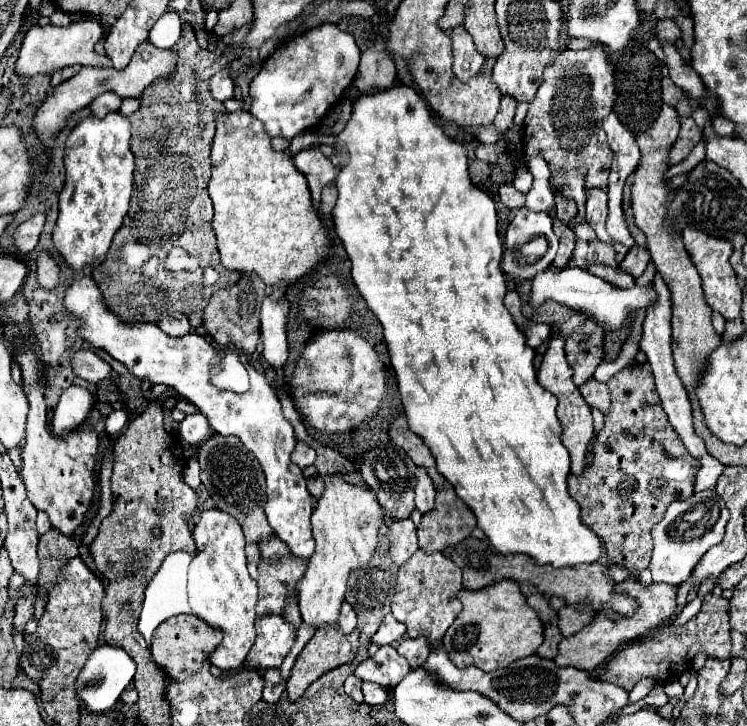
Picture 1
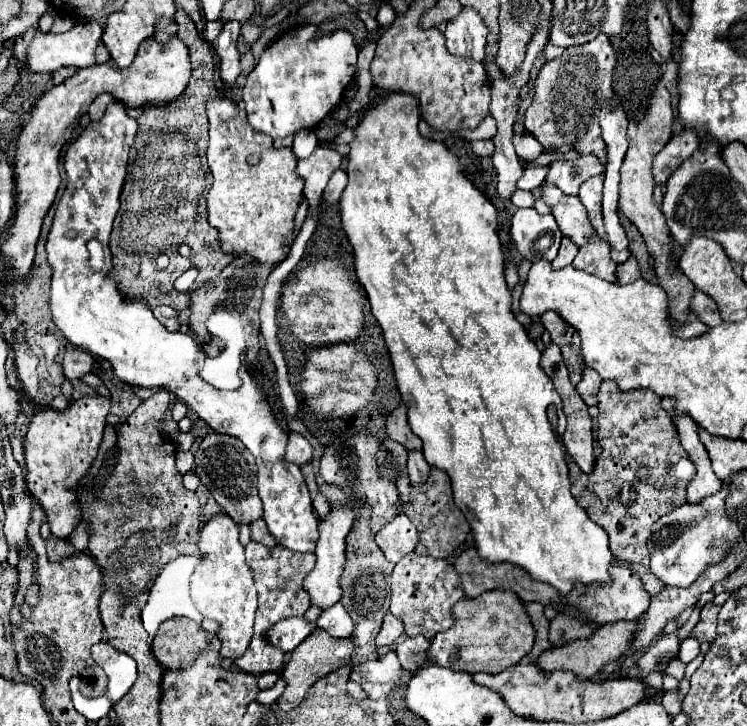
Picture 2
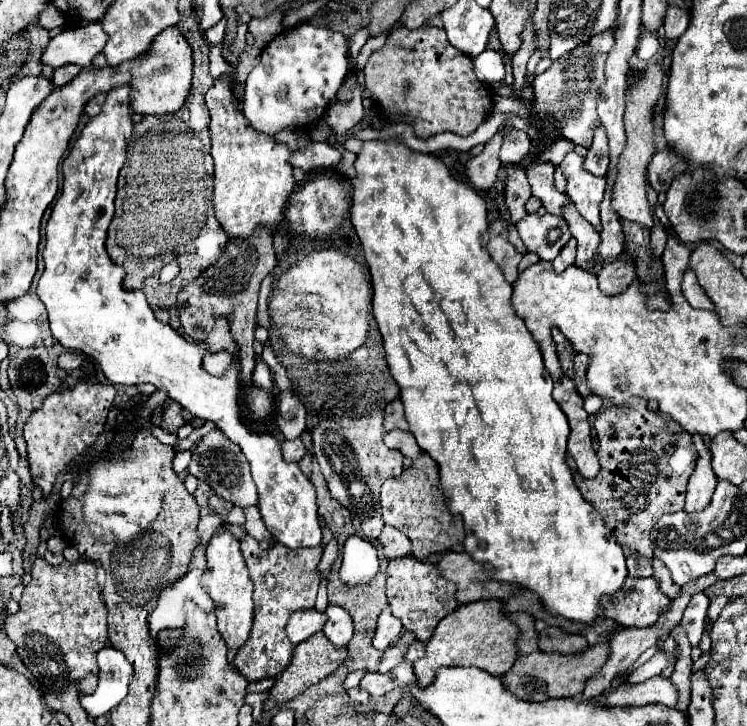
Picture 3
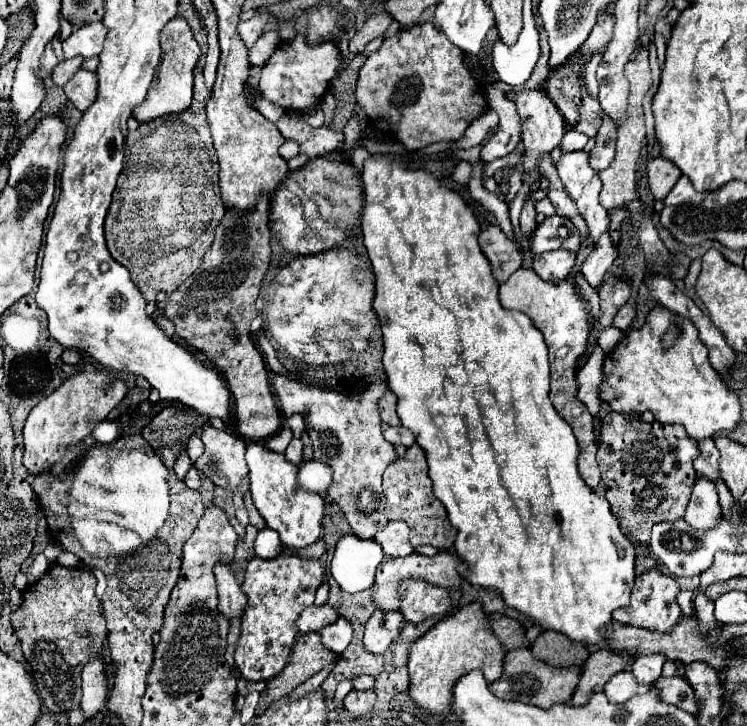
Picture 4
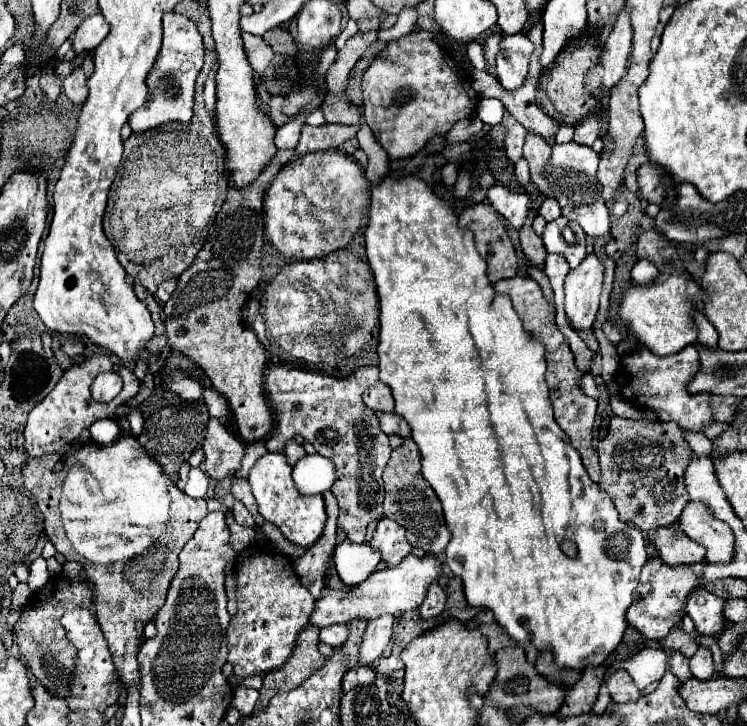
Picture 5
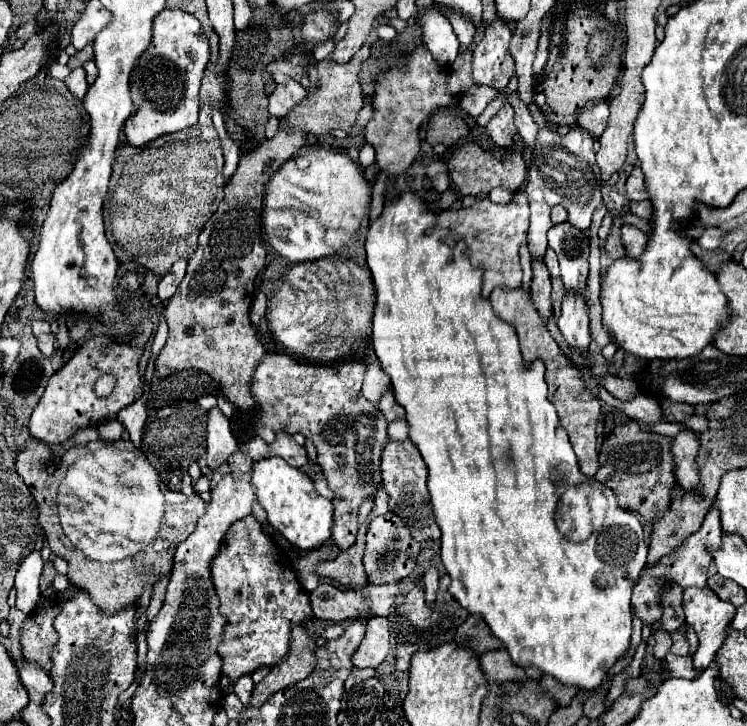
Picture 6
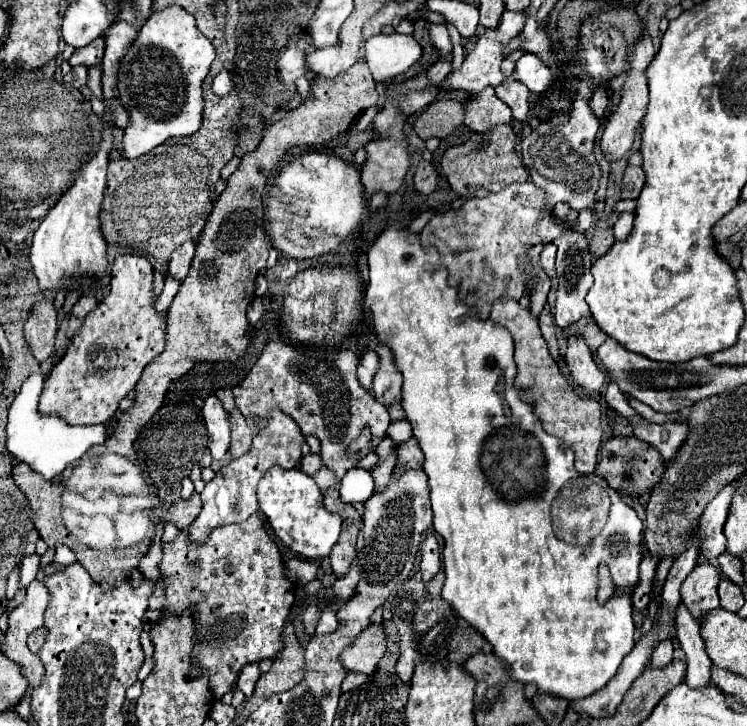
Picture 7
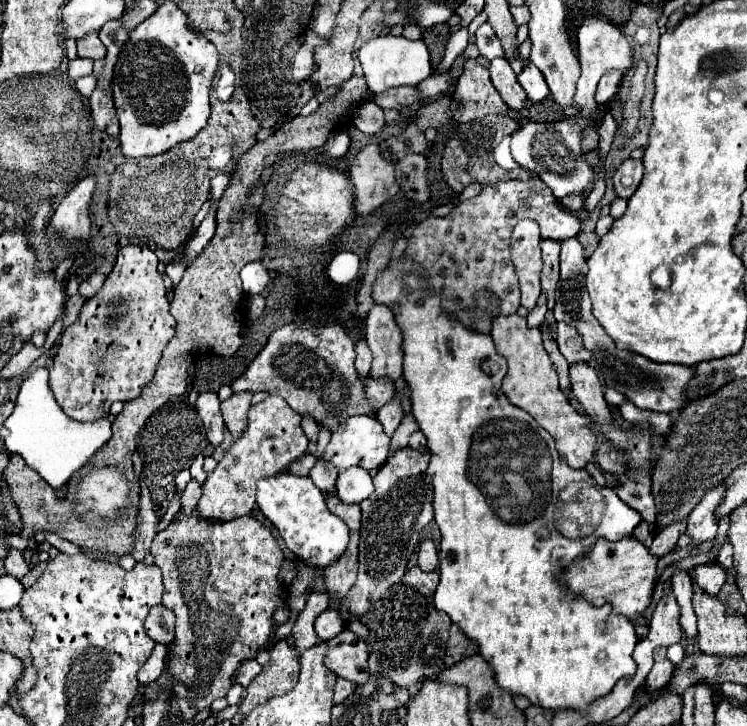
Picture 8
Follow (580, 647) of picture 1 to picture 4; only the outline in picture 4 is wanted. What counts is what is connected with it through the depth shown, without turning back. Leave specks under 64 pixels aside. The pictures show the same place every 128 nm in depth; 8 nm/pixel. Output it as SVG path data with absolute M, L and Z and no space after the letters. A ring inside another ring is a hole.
M520 648L520 650L512 650L506 654L504 674L500 680L490 684L490 690L504 700L516 700L516 702L524 702L524 704L550 708L552 704L568 702L572 698L572 692L580 680L580 674L582 674L582 666L552 668L548 664L542 664L542 660L536 660L536 656L530 652L530 648Z

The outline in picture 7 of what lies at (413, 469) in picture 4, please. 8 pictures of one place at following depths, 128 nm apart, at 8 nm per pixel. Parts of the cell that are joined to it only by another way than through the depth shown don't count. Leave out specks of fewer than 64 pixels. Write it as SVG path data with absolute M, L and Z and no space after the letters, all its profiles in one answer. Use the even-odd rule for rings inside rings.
M410 438L408 442L404 442L404 444L400 444L398 448L396 448L396 454L398 454L398 458L396 458L396 468L394 468L394 474L396 476L400 476L400 474L404 474L406 470L410 470L410 468L422 468L422 462L424 462L424 454L422 454L422 450L420 450L420 446L418 446L418 442L414 440L414 438Z

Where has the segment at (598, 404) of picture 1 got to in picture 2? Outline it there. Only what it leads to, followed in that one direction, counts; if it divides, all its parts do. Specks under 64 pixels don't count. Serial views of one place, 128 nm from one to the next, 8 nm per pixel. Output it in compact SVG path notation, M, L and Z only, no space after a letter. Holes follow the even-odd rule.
M588 367L584 368L582 379L580 380L580 384L576 386L576 390L578 390L578 394L582 396L582 400L584 400L588 406L598 404L596 394L598 394L600 382L602 382L602 378L598 376L598 373L595 370Z

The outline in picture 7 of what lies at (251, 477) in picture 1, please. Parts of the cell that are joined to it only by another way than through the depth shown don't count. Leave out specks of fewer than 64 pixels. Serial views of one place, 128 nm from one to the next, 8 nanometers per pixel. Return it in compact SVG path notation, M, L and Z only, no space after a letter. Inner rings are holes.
M208 396L206 404L202 408L202 416L206 420L208 428L208 448L214 460L222 460L222 456L228 452L230 444L230 422L228 412L222 408L222 402L216 396Z

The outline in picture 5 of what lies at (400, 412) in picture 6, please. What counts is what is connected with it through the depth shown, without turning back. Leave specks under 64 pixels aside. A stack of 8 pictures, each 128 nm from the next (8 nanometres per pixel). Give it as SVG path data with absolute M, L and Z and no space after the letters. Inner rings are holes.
M380 414L380 428L384 434L396 434L400 438L408 438L410 436L410 428L408 428L408 422L398 416L398 414Z

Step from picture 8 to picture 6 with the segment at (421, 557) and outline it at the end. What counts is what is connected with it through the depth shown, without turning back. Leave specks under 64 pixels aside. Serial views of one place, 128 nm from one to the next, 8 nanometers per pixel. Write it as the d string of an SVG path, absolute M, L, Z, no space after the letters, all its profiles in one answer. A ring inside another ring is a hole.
M430 568L424 574L424 592L426 592L426 604L434 604L436 602L436 592L438 592L438 582L440 582L440 574L436 568Z

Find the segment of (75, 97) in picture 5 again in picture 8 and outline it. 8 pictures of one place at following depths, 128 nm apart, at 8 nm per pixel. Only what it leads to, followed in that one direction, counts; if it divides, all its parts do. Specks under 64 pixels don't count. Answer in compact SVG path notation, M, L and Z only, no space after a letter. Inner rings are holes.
M76 58L76 60L70 60L70 68L68 68L68 74L70 74L70 78L72 80L78 80L78 78L82 78L82 76L88 76L88 74L92 74L92 60L88 60L88 58Z

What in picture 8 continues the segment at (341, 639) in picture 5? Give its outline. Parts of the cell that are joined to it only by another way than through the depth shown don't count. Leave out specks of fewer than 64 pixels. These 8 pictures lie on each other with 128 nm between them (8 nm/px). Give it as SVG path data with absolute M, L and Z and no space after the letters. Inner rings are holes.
M328 608L324 614L320 614L320 616L316 618L314 628L316 628L318 638L326 642L326 640L332 640L334 636L338 636L338 634L344 630L344 624L342 624L342 620L338 618L338 612L336 612L334 608Z

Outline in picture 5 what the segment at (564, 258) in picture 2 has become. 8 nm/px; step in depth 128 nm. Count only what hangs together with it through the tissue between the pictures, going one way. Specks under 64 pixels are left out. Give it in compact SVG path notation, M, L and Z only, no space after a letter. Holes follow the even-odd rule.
M548 254L544 262L544 274L550 278L552 290L554 290L554 304L556 310L564 308L564 278L570 272L568 262L560 254Z

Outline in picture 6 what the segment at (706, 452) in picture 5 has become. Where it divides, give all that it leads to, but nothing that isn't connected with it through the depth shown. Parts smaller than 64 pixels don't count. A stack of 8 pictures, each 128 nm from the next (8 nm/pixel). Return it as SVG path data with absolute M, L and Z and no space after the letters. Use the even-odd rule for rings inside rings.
M660 422L660 424L648 424L652 428L652 432L658 434L666 434L666 436L676 436L680 430L686 430L684 424L670 424L670 422Z

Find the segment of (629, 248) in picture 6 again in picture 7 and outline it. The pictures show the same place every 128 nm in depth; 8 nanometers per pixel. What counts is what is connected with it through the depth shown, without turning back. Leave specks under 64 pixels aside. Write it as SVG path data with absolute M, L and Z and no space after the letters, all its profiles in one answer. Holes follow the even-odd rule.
M622 212L618 222L614 224L614 236L616 240L626 240L626 236L632 232L632 222L634 222L634 214L630 212Z

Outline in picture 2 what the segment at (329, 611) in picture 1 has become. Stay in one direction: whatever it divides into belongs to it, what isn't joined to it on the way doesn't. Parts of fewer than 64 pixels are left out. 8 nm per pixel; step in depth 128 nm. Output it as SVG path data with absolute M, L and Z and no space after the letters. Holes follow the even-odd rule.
M336 506L328 512L326 518L320 518L318 524L318 546L316 546L316 566L312 568L312 572L304 578L302 586L310 596L310 604L318 606L320 610L330 608L332 604L336 604L342 598L342 588L340 588L340 574L344 570L344 562L346 562L346 536L352 530L352 524L356 520L356 512L350 510L348 506Z

